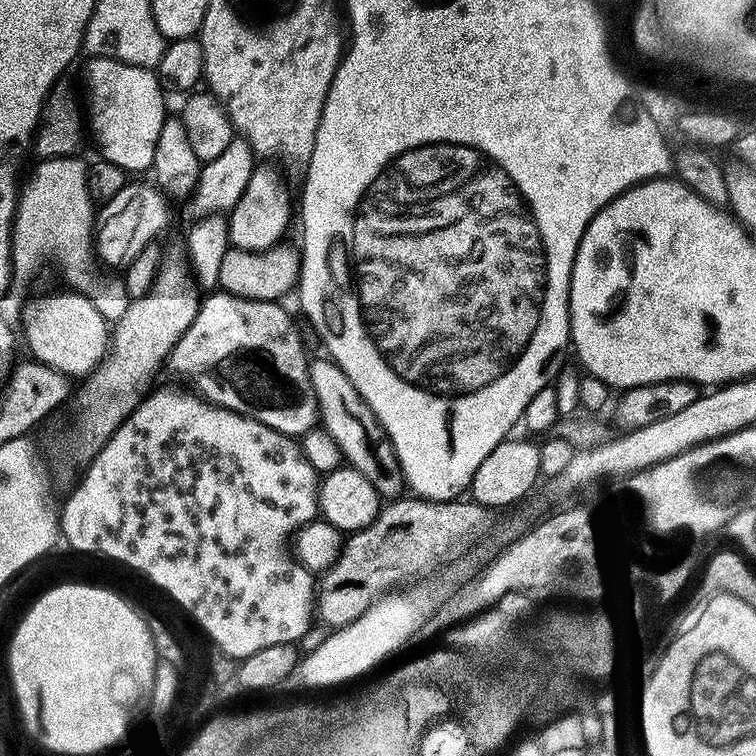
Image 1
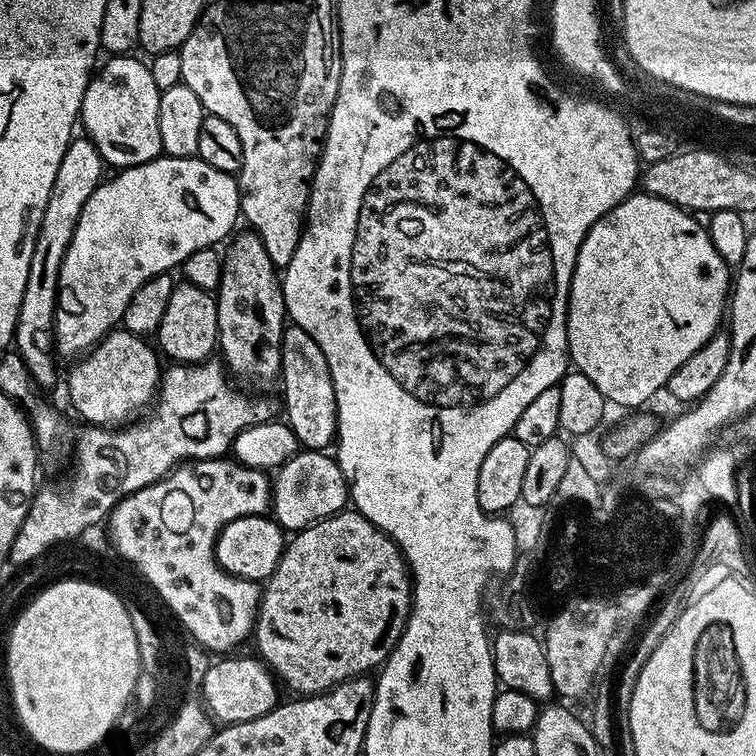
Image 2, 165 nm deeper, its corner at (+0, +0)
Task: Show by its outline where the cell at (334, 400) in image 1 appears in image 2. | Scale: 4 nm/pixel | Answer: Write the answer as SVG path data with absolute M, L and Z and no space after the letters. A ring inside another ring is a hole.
M285 327L280 347L279 383L284 384L284 412L286 423L294 430L301 446L308 450L328 450L336 438L336 391L332 385L326 354L306 330ZM288 415L288 416L287 416Z

